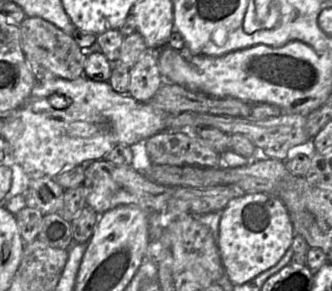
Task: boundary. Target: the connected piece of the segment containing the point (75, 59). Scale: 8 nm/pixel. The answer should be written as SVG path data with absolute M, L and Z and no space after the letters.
M25 17L19 25L22 50L37 82L60 78L76 80L84 75L85 52L75 40L40 17Z

